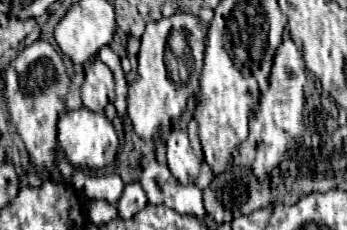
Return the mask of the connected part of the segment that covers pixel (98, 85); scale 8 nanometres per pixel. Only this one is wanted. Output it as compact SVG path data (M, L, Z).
M94 61L86 65L86 79L82 85L82 101L84 107L90 111L102 111L108 101L110 93L115 93L115 80L110 67L102 61Z

